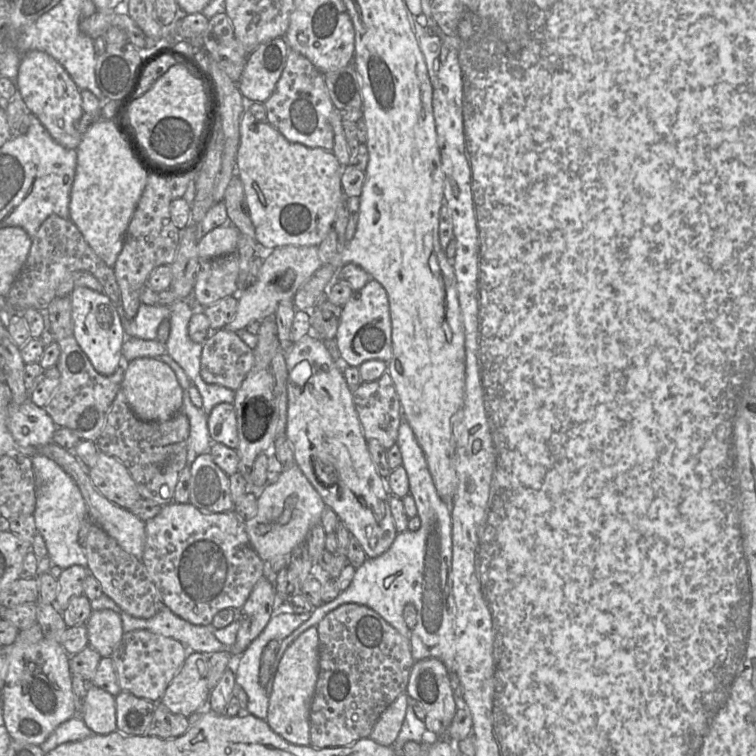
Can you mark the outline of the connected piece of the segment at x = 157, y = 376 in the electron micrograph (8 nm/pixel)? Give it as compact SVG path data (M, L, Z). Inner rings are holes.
M142 357L130 361L121 388L130 408L142 421L166 421L182 410L183 389L174 371L158 358Z

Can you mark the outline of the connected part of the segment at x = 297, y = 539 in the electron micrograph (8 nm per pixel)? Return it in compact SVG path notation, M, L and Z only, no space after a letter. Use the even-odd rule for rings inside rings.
M294 463L285 469L273 483L267 483L258 491L257 514L246 521L250 542L262 561L277 556L290 555L301 542L306 541L310 529L321 523L326 505L319 493Z

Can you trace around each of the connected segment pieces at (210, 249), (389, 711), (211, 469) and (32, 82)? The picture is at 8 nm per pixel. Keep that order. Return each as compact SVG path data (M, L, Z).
M232 224L222 225L206 233L198 242L200 259L214 259L235 254L241 233Z
M406 692L401 693L381 714L369 738L380 745L392 746L401 730L408 704L409 695Z
M209 452L199 455L191 465L189 502L203 512L234 509L229 476L214 463Z
M28 51L20 60L16 88L27 111L39 119L52 139L66 149L76 150L82 139L78 131L83 114L81 91L62 65L43 51Z

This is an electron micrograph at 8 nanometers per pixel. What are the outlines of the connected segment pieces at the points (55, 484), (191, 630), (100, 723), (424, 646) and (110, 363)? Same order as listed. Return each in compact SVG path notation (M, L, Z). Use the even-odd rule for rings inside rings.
M35 455L31 460L36 489L33 516L37 531L45 541L51 563L62 570L73 565L87 567L84 547L78 543L78 533L88 518L88 510L79 487L56 462L46 456Z
M102 594L90 602L92 611L109 609L120 615L123 631L130 632L145 629L150 632L178 640L189 651L211 655L215 652L229 650L213 634L210 626L194 625L175 615L164 606L156 615L149 619L133 617L123 610L108 596Z
M89 684L80 717L94 734L106 735L116 731L115 697Z
M402 413L402 421L400 423L399 430L398 430L398 438L397 438L396 444L398 445L400 452L401 452L401 455L402 455L402 466L404 467L404 469L407 472L409 486L410 486L410 493L409 494L411 494L414 498L414 501L415 501L415 504L417 507L417 516L420 518L420 521L421 521L420 529L417 531L405 531L405 532L398 533L394 542L392 543L392 545L390 546L390 548L386 552L384 552L382 555L380 555L379 557L376 557L376 558L367 558L366 561L359 568L356 569L353 580L352 580L350 586L345 591L342 591L334 600L332 600L328 603L323 603L321 606L314 607L312 609L310 618L308 620L306 620L304 623L302 623L290 635L288 635L285 639L283 639L281 641L276 658L275 658L275 661L270 668L269 681L265 687L265 690L269 696L270 696L272 689L273 689L273 682L274 682L274 678L275 678L275 674L277 672L279 662L280 662L284 652L288 648L288 646L305 630L307 630L308 628L310 628L312 626L316 627L317 624L330 611L332 611L332 610L336 609L337 607L339 607L340 605L346 604L346 603L356 603L356 604L365 605L365 606L371 608L372 610L376 611L392 627L394 627L402 636L410 639L411 652L412 652L412 657L413 657L414 661L419 661L419 660L423 660L423 659L427 659L427 658L437 658L445 664L451 677L452 677L453 673L455 673L456 623L455 623L455 619L454 619L454 604L450 600L450 566L451 566L451 558L452 558L452 521L451 521L450 507L449 507L449 504L439 496L437 489L435 487L434 481L432 479L430 470L428 468L428 463L427 463L425 454L423 452L423 449L420 446L411 426L407 422L407 420L403 418L403 413ZM409 603L415 605L415 607L417 609L417 623L412 630L410 630L407 627L407 625L404 621L404 617L403 617L404 607Z
M77 287L69 295L73 336L94 369L102 375L111 375L122 359L121 348L126 339L119 315L109 297L87 287Z

